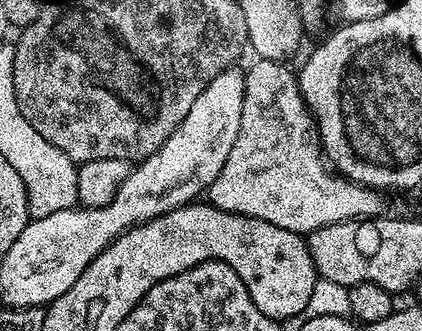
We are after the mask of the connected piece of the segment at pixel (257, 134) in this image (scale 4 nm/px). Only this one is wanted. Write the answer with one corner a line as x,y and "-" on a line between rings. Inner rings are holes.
256,58
254,62
245,71
247,84
237,141
233,141
233,149
229,149
229,157
221,173
207,188
205,195
206,198
211,198
211,203
215,206
212,208
216,212
264,219
281,229
306,236
319,227
333,225
331,219
335,219
335,215
331,215
331,207
335,207
335,203
331,203
331,195
323,195
323,172
328,168
325,163
315,163
315,159
311,159
311,151
315,151
315,147
311,147
311,135
307,135
307,116
311,112
303,100
296,72
291,72
287,68
288,64
283,61
-
299,179
311,179
311,195
319,199
319,203
315,203
315,211
311,211
311,207
299,207
-
291,183
295,183
295,207
291,207

